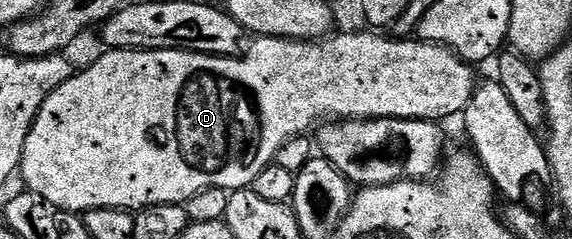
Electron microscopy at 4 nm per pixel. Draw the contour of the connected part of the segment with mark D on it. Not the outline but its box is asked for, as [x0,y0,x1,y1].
[19,30,479,214]

